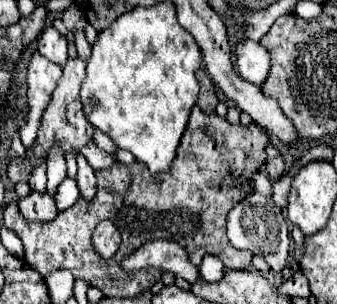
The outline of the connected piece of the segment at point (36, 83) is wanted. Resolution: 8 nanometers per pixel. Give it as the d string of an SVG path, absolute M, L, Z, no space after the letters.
M38 52L32 56L28 66L28 106L26 124L20 129L20 138L27 148L33 144L40 121L46 106L52 100L52 92L56 90L56 84L62 76L62 68L58 64L52 64Z

